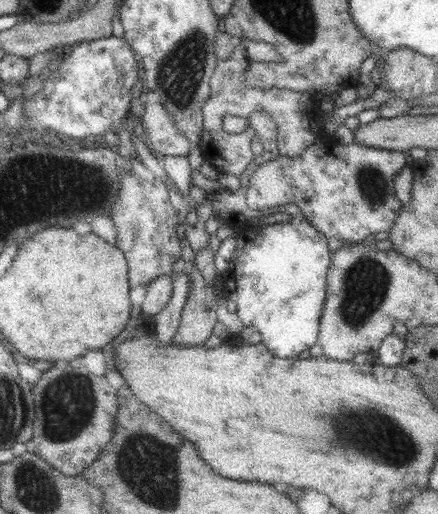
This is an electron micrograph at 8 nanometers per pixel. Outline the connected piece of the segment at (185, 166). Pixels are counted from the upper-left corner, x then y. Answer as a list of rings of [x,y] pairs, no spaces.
[[[164,156],[161,166],[190,207],[185,222],[194,227],[197,223],[197,215],[195,214],[195,201],[189,196],[189,187],[192,187],[192,184],[189,177],[191,168],[188,158],[186,156]]]

